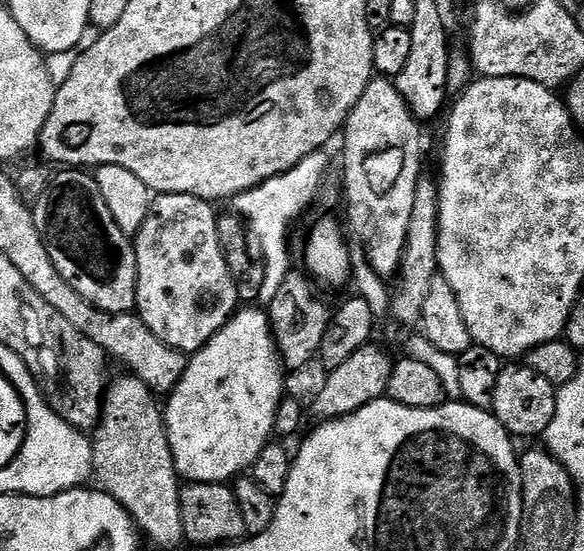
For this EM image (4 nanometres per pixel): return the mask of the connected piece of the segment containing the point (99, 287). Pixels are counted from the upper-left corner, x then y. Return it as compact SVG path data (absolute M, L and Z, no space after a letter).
M62 168L50 179L43 198L39 198L34 210L38 230L42 233L48 256L56 264L56 272L84 296L98 310L109 314L128 314L138 305L138 265L131 235L125 234L112 218L112 212L100 193L100 184L96 184L93 173L82 168Z

